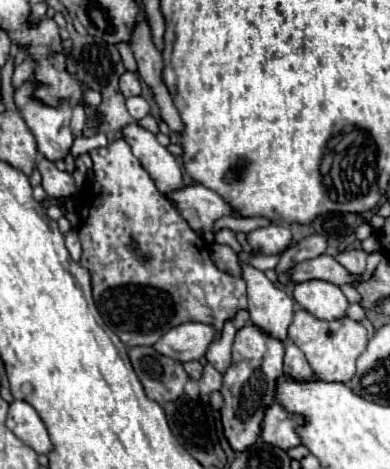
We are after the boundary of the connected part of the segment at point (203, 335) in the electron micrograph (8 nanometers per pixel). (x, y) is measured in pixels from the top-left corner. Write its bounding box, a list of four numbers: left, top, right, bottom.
[153,322,217,362]

